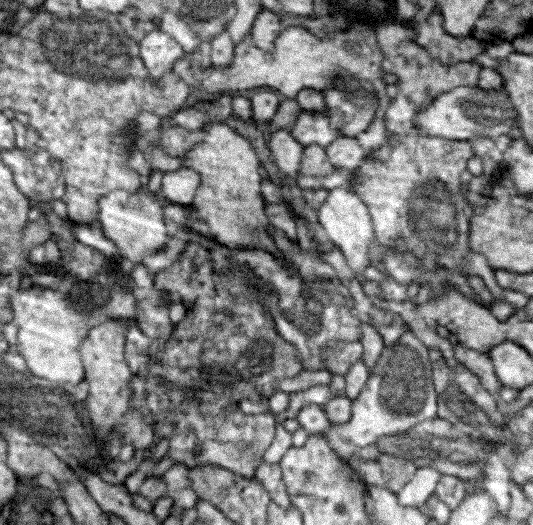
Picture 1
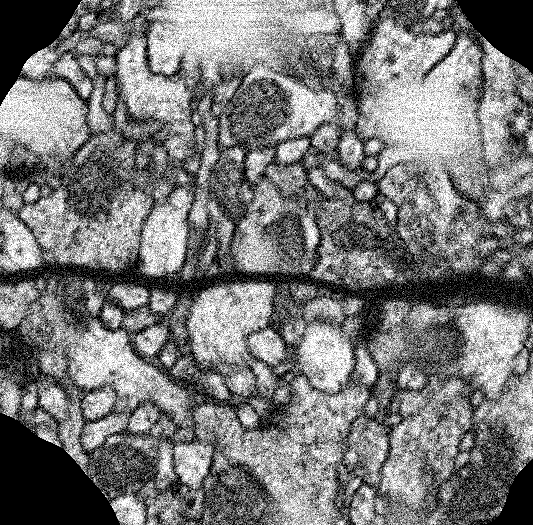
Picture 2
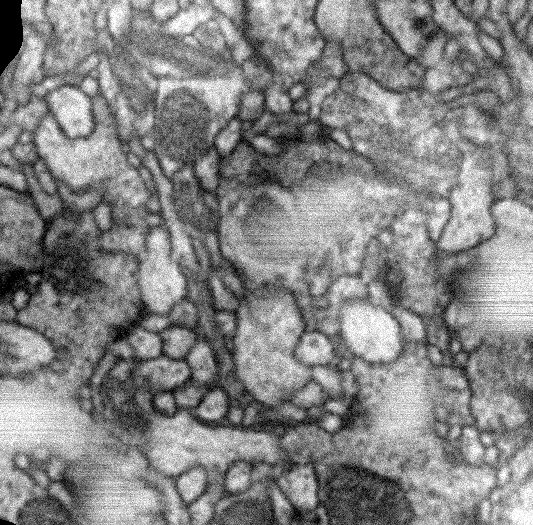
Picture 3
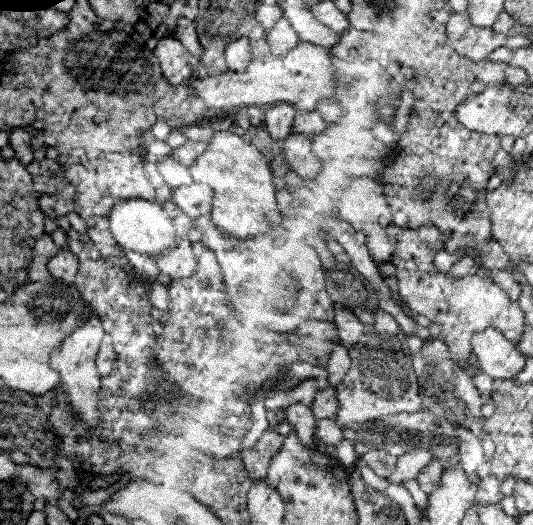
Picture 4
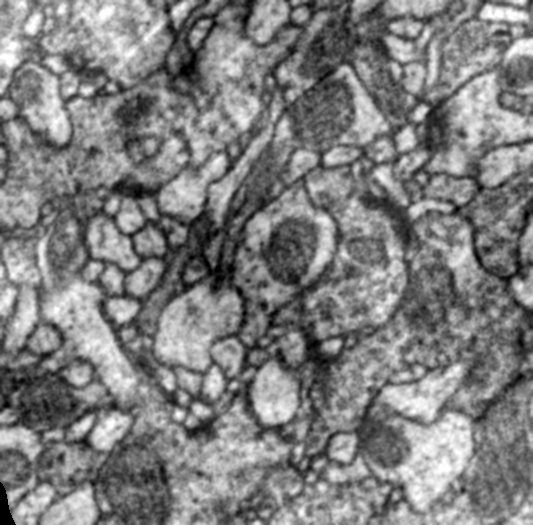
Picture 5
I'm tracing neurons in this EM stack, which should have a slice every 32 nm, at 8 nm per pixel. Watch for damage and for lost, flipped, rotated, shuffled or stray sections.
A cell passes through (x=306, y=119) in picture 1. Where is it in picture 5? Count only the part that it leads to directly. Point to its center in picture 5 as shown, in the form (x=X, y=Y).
(x=103, y=240)

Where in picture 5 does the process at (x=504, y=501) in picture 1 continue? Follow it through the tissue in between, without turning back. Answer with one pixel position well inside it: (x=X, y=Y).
(x=362, y=5)

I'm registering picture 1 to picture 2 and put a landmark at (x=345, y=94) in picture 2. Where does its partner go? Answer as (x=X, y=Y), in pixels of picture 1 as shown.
(x=351, y=454)

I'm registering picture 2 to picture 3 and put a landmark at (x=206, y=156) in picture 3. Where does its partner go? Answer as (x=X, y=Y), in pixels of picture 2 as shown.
(x=262, y=153)

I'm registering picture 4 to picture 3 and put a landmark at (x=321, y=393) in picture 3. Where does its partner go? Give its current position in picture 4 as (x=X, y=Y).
(x=178, y=158)

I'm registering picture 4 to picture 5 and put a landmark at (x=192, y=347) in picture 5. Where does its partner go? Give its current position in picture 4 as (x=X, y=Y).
(x=215, y=169)

